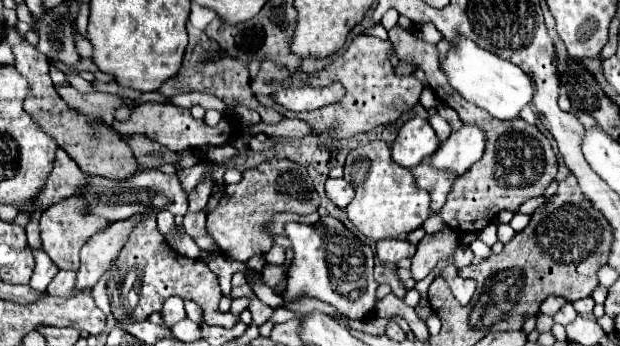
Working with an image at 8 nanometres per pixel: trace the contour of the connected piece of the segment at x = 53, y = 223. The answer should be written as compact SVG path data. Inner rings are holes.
M79 196L65 198L53 206L49 206L41 216L41 242L43 250L49 254L49 258L61 268L61 270L79 270L79 250L87 243L95 232L105 228L105 220L101 220L95 214L87 212L87 202Z

